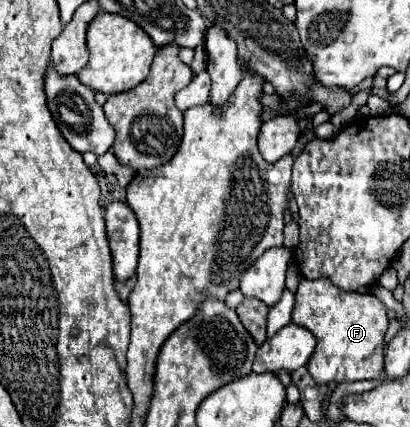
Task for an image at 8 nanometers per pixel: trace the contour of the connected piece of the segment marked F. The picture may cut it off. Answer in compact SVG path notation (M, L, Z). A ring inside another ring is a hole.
M303 278L295 292L293 318L317 338L315 352L307 362L307 370L317 384L357 382L379 378L385 368L385 332L389 326L385 306L373 294L345 292L329 280Z

